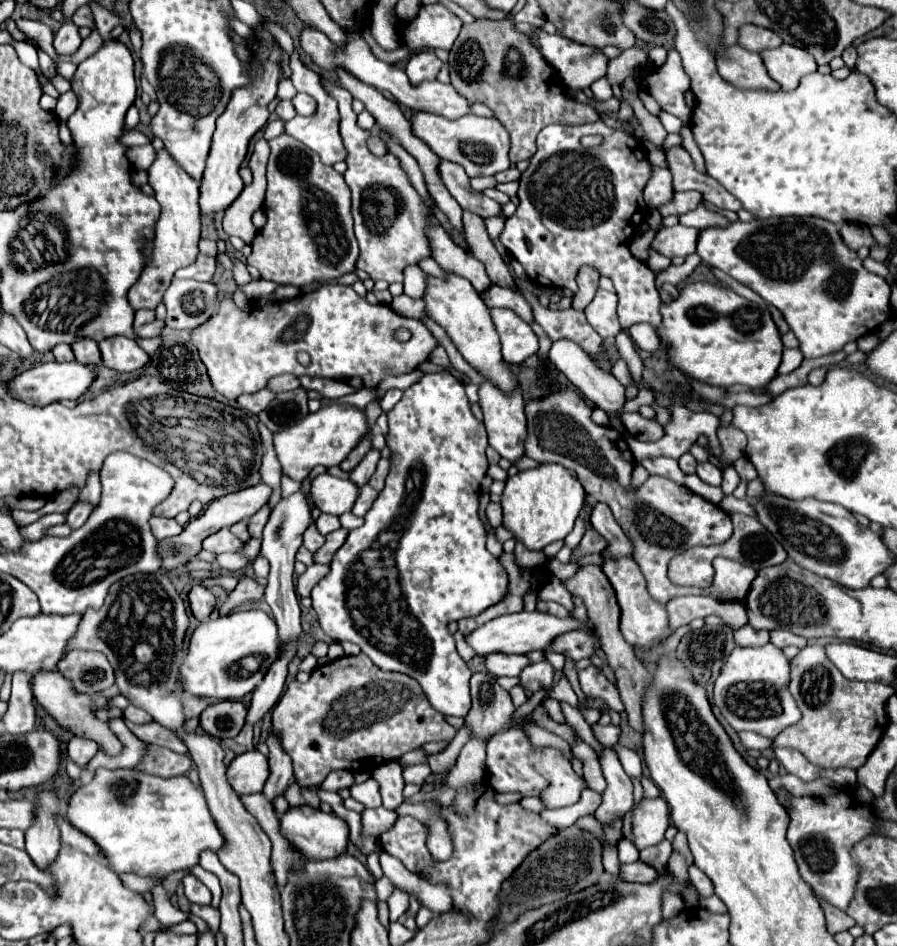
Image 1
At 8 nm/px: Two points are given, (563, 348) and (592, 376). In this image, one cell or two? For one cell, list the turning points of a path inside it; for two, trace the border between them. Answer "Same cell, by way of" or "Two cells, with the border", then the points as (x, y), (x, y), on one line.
Same cell, by way of (592, 374)

